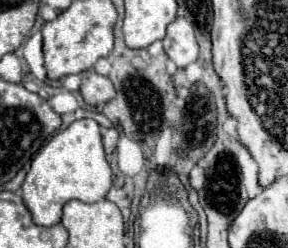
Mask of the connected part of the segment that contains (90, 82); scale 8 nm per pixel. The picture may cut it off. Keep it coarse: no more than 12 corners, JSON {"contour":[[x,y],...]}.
{"contour":[[93,69],[81,73],[85,103],[97,107],[115,97],[111,81]]}

